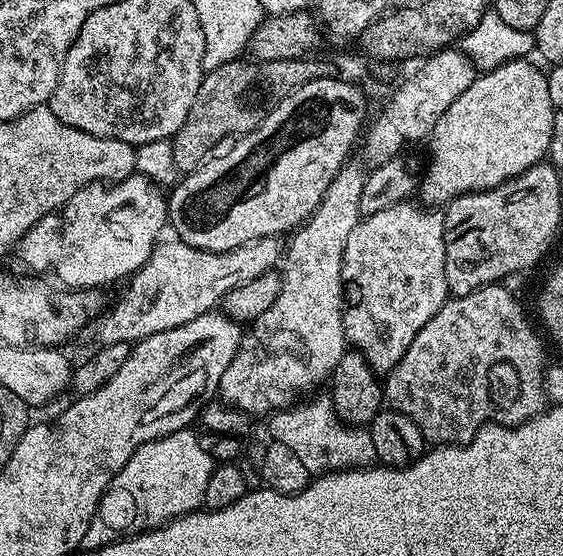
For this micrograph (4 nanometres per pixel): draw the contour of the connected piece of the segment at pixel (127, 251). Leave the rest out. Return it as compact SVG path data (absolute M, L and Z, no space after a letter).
M134 173L130 177L126 177L120 183L113 183L105 186L103 182L97 181L86 185L82 189L78 189L78 193L74 193L74 197L70 197L70 201L66 201L66 205L59 213L44 215L35 225L30 228L20 240L18 244L18 252L20 251L20 259L29 267L29 272L40 273L36 271L53 271L58 278L61 279L63 286L68 289L104 289L107 283L116 283L127 280L129 277L135 275L136 270L143 265L150 257L150 253L156 247L158 240L161 238L160 230L166 227L168 223L168 201L165 192L156 184L152 183L146 176Z

